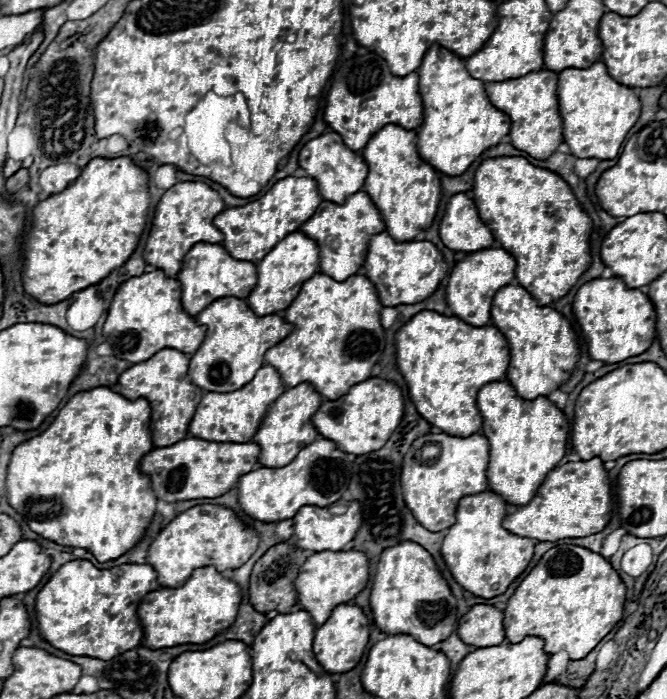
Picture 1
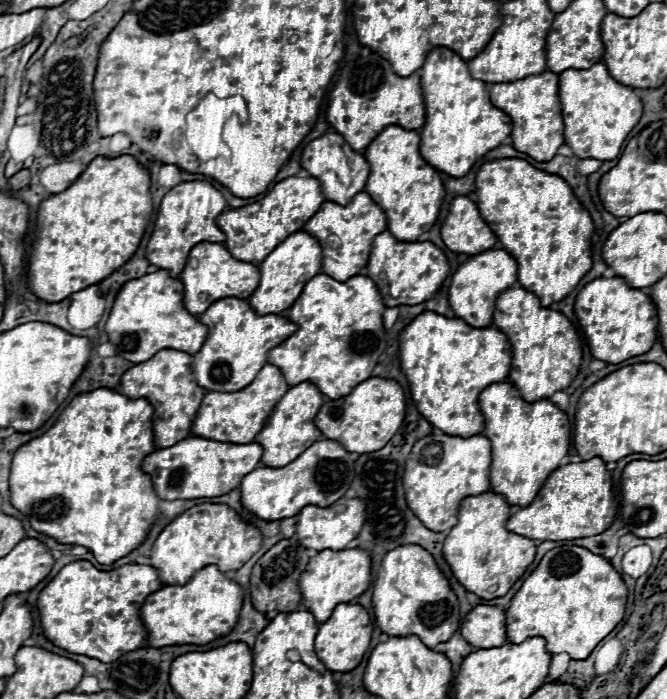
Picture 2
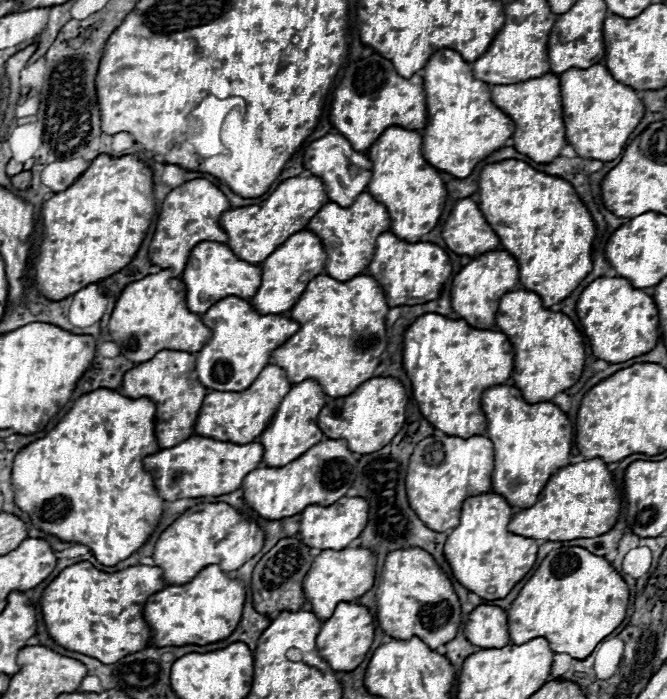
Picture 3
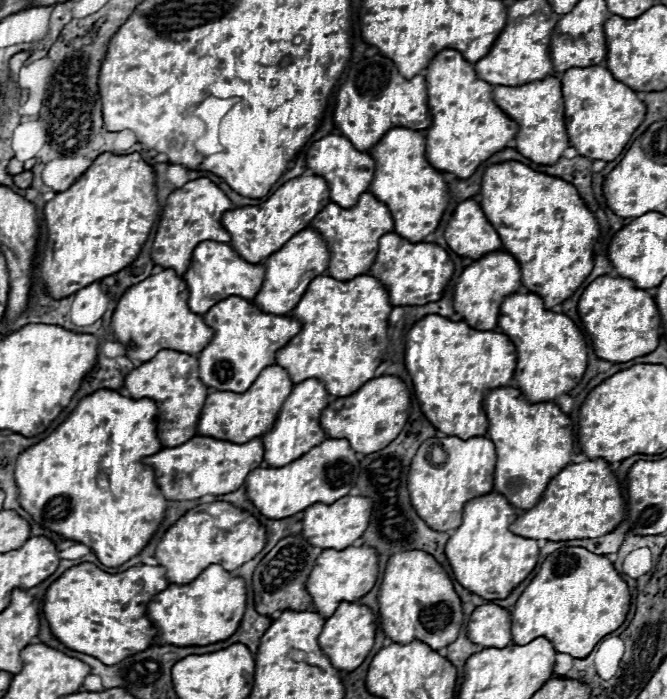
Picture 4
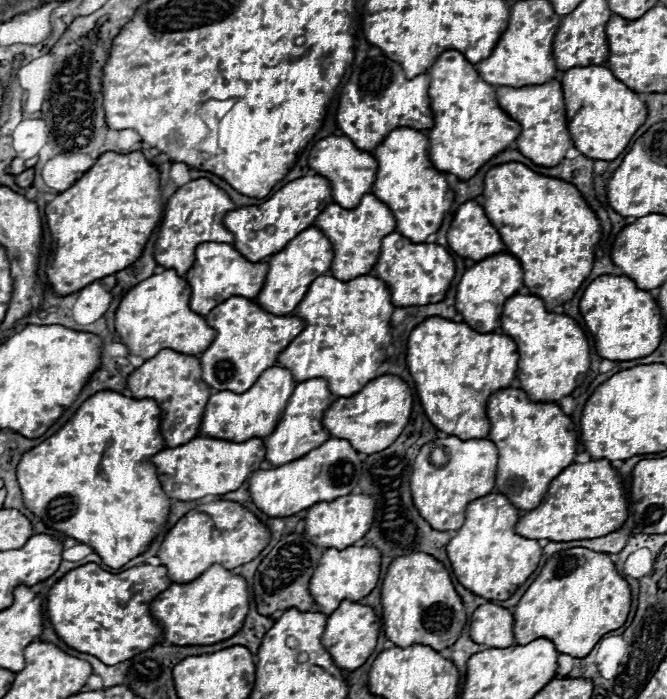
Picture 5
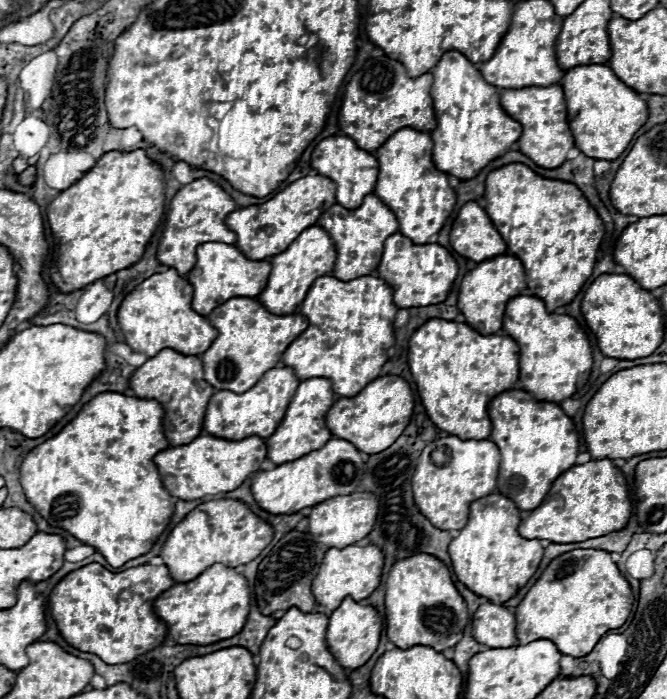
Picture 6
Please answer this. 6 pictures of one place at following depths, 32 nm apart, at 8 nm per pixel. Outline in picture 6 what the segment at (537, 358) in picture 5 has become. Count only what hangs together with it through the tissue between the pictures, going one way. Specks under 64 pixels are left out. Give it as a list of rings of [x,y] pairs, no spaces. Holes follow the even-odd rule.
[[[512,298],[506,306],[502,330],[520,346],[520,386],[538,400],[560,404],[562,400],[572,398],[582,374],[592,370],[594,358],[586,332],[574,318],[548,312],[540,298]]]

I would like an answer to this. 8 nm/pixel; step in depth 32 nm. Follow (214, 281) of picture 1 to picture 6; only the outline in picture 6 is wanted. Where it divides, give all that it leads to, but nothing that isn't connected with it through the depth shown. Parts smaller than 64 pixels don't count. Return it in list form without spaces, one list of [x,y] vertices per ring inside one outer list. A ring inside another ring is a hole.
[[[224,242],[200,244],[196,256],[198,256],[198,262],[188,272],[188,280],[194,286],[192,308],[202,316],[210,314],[218,304],[226,302],[230,298],[258,296],[266,288],[266,282],[268,282],[268,276],[272,270],[268,260],[250,260],[234,244],[224,244]]]

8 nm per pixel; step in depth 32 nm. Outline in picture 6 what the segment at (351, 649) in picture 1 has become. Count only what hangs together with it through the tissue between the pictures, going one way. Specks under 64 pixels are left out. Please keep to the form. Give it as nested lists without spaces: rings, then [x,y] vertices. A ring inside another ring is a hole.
[[[344,598],[344,602],[332,612],[328,632],[326,632],[326,642],[332,654],[338,658],[338,662],[344,668],[360,668],[362,664],[368,662],[368,658],[376,652],[380,634],[384,628],[384,616],[378,614],[374,606],[362,606],[352,598]]]

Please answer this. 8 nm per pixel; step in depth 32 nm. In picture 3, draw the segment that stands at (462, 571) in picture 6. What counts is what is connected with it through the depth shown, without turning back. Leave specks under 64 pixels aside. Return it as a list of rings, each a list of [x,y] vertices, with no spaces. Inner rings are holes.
[[[488,492],[468,498],[462,506],[460,524],[452,530],[448,542],[444,544],[444,556],[452,566],[454,578],[480,598],[506,598],[508,592],[532,570],[536,562],[536,540],[508,532],[508,522],[512,516],[512,506],[500,494]]]

